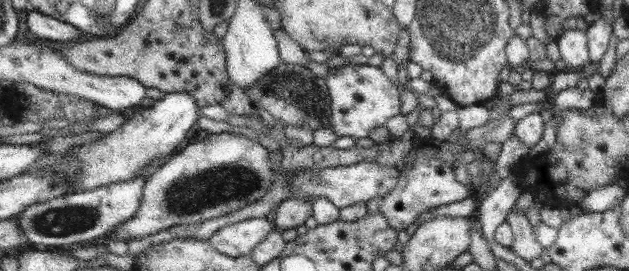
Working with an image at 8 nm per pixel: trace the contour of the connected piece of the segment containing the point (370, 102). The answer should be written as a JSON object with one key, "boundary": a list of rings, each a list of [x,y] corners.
{"boundary":[[[345,63],[343,66],[331,68],[324,78],[331,96],[331,125],[337,137],[367,137],[371,129],[385,126],[388,119],[399,114],[399,89],[383,75],[380,67],[369,64],[353,65]]]}

